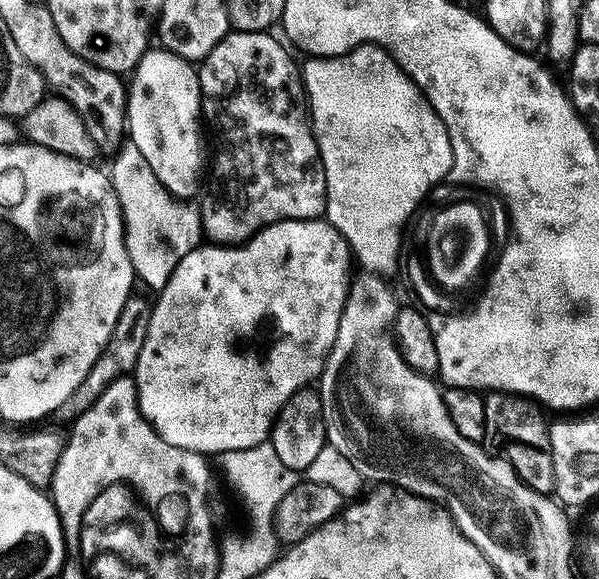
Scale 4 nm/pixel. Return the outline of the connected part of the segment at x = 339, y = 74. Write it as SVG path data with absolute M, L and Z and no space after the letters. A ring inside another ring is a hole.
M362 44L359 48L352 49L344 56L329 56L327 58L308 58L302 64L302 79L304 82L304 95L306 97L306 112L310 117L312 135L316 138L316 145L320 151L320 157L324 163L324 173L326 174L326 194L328 195L328 206L326 209L326 219L333 224L342 234L342 238L348 247L352 249L353 257L360 260L365 269L371 272L378 272L381 276L391 277L391 272L401 267L402 264L402 239L401 232L408 212L412 212L412 204L420 200L420 192L448 168L448 136L444 136L444 128L436 124L436 116L428 112L428 104L420 87L410 79L405 72L396 65L396 60L388 55L383 48L377 48L374 44Z

